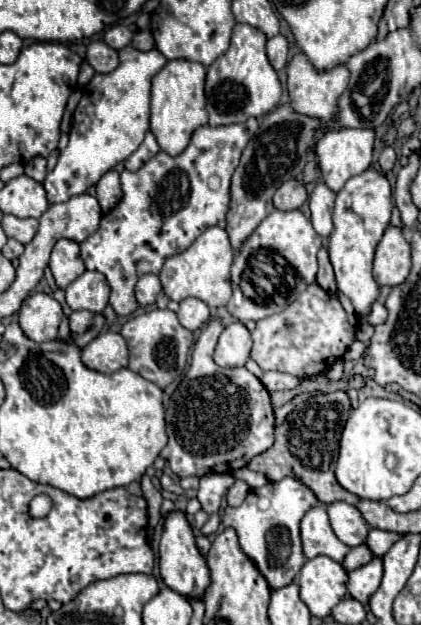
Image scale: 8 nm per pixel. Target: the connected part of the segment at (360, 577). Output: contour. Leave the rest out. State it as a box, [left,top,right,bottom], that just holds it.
[347,557,383,605]

